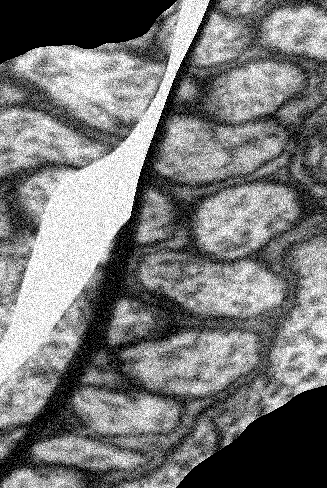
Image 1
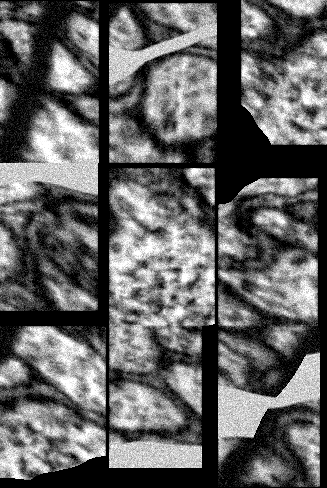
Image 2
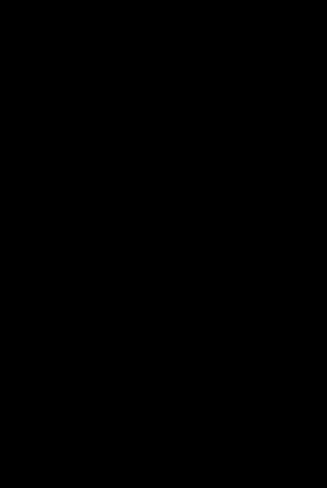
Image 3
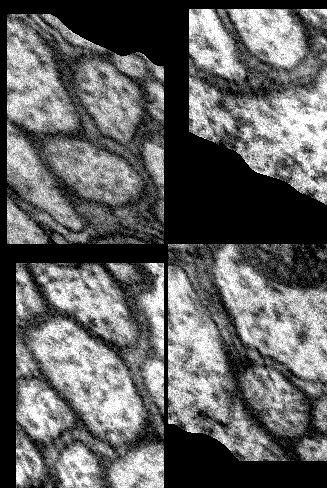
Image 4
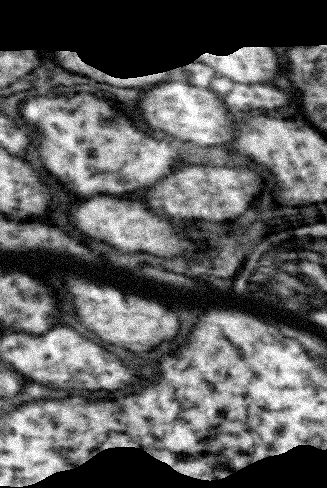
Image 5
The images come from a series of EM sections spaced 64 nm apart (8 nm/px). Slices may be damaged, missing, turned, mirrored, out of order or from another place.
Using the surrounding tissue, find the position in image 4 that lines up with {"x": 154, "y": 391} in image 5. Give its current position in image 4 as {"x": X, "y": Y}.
{"x": 251, "y": 98}

